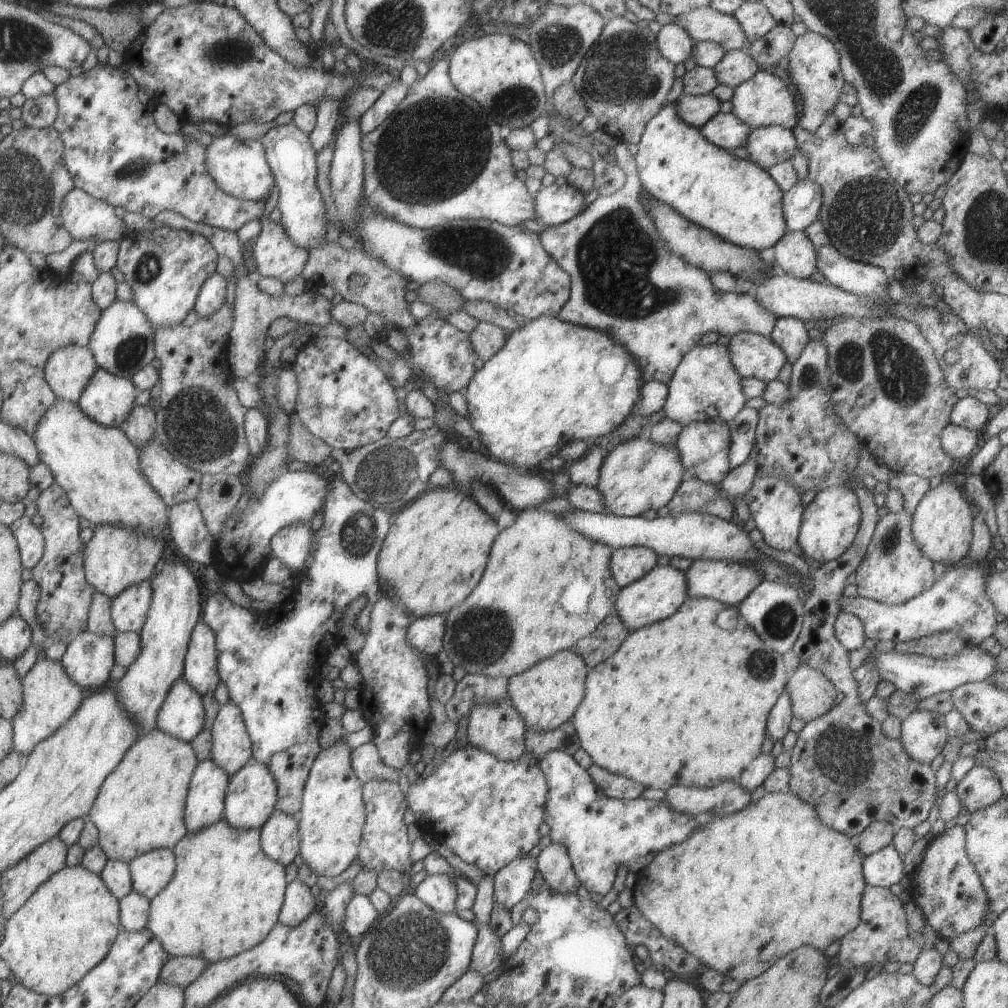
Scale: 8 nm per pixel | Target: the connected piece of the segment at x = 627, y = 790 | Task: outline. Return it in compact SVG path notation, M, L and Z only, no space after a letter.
M596 765L590 766L587 771L596 786L610 798L634 800L640 798L645 790L644 786L638 782L634 782L626 776L612 774Z

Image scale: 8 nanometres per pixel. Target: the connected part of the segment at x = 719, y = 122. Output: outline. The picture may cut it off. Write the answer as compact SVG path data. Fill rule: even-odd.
M718 112L700 130L702 130L702 136L708 142L712 142L714 146L733 151L738 146L746 146L753 128L750 128L748 124L744 124L732 112Z

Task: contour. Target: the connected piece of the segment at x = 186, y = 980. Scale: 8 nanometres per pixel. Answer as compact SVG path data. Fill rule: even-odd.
M170 956L160 970L158 981L185 989L206 970L208 965L209 962L206 962L204 958Z

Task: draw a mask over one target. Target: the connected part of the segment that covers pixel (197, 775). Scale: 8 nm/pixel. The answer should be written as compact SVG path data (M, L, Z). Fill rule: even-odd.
M211 758L198 763L189 784L185 808L188 832L198 832L225 818L225 798L230 779Z

